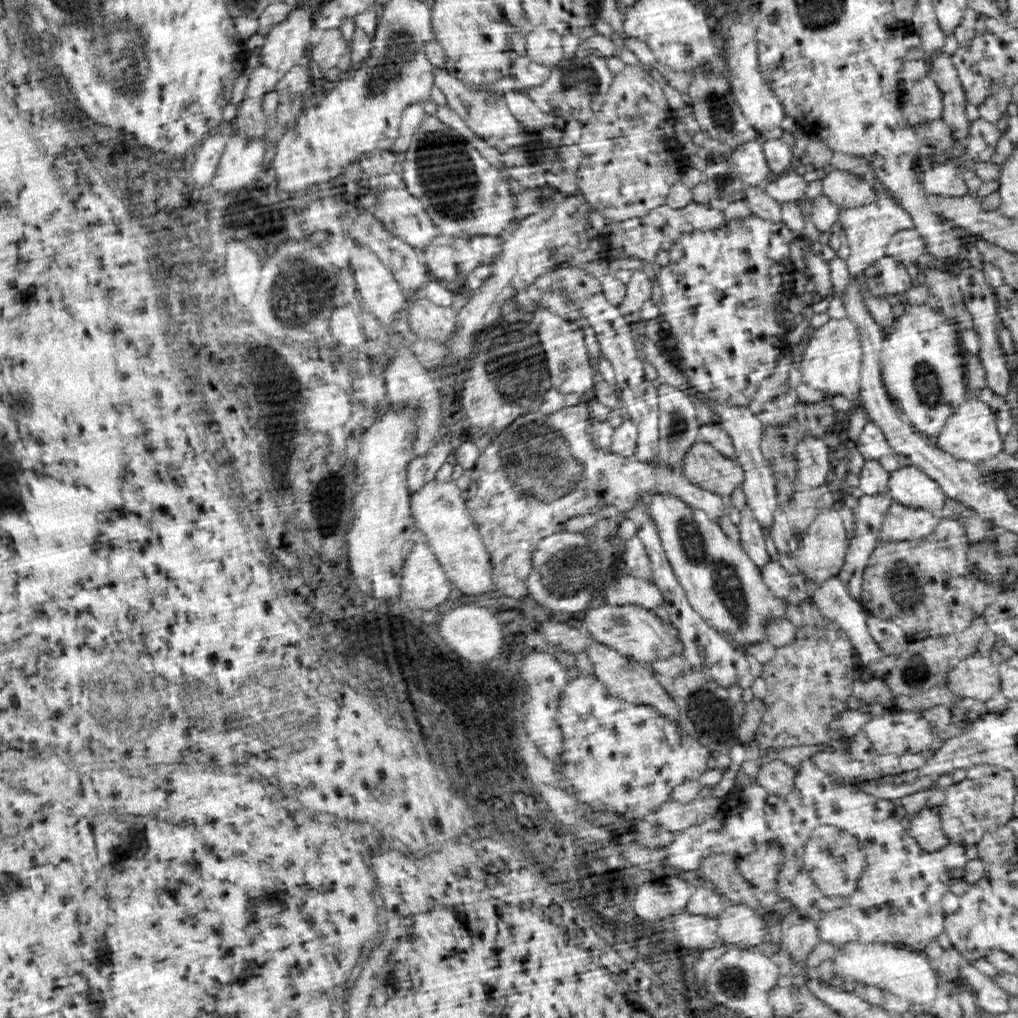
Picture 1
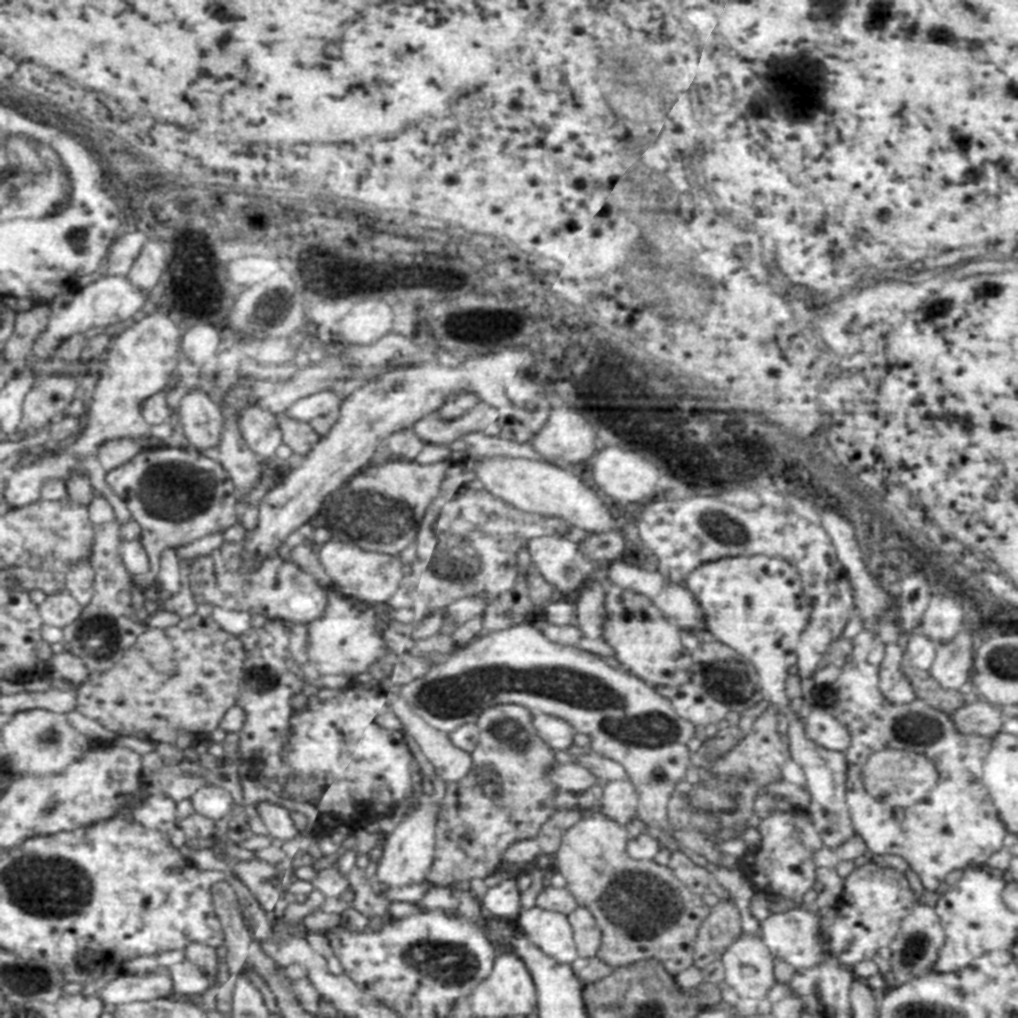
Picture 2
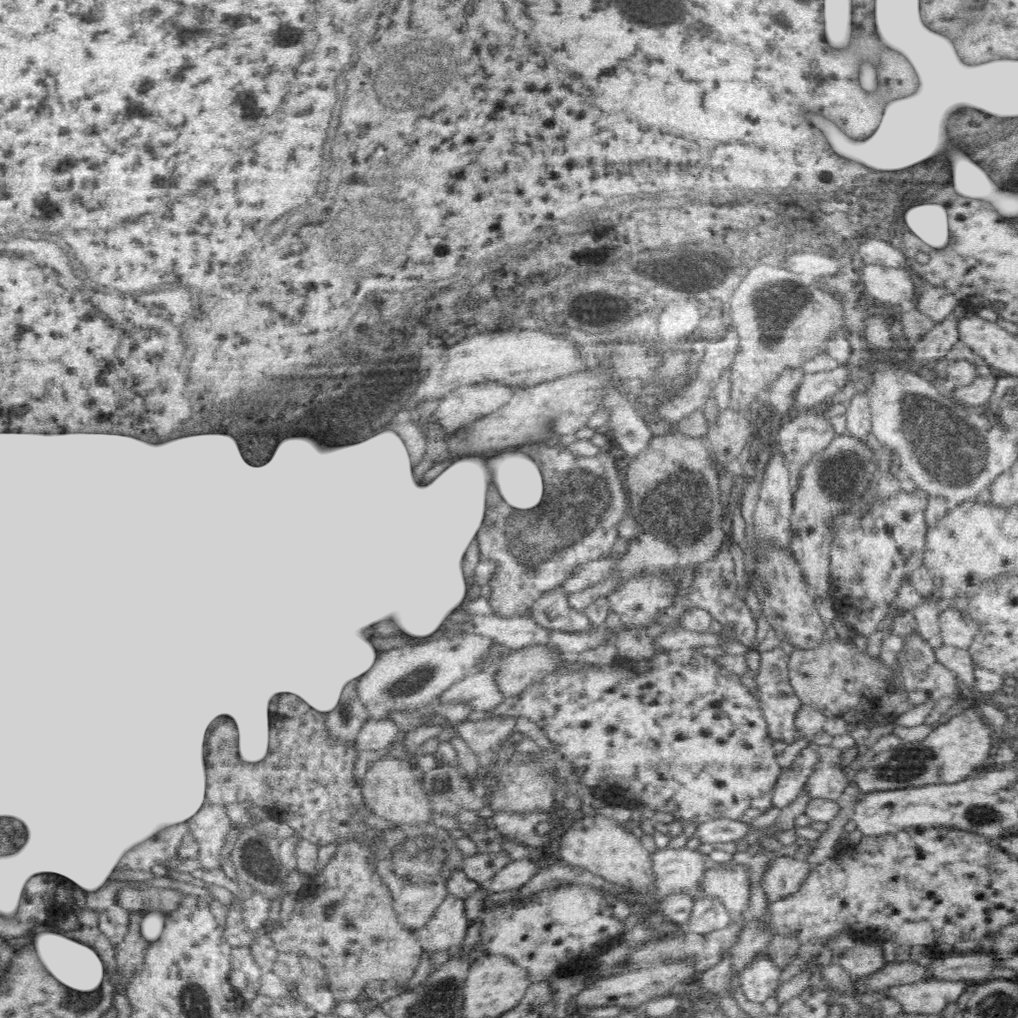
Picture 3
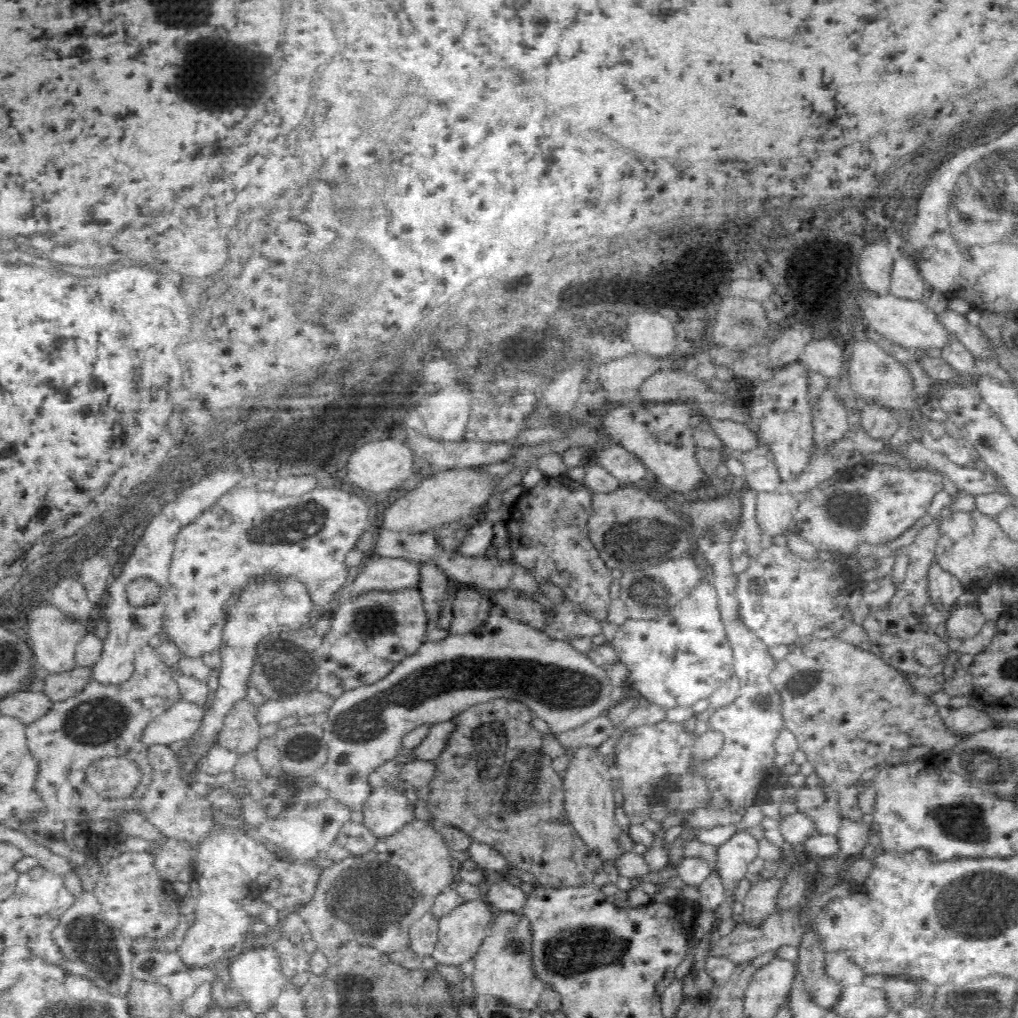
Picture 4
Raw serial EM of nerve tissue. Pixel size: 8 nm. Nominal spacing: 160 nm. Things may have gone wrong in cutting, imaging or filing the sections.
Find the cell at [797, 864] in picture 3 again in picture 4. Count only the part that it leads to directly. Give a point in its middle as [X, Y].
[762, 903]

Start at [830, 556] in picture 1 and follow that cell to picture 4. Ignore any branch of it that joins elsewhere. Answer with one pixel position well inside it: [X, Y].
[373, 900]

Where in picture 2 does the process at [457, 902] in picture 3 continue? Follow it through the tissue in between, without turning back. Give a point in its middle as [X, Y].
[550, 934]

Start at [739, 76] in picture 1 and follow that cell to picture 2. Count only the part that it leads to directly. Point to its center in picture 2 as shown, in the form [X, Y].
[159, 813]

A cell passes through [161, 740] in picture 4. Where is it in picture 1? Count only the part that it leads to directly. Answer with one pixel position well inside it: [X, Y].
[777, 778]

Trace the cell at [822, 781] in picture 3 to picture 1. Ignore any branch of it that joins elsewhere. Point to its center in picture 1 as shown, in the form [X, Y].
[753, 166]

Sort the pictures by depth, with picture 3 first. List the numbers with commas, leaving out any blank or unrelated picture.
3, 1, 2, 4

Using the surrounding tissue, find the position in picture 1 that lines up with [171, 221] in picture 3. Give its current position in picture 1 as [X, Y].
[300, 889]

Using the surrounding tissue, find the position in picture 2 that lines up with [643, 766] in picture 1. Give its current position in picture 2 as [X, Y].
[777, 604]

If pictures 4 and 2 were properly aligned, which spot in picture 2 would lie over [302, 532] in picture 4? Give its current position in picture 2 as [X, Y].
[708, 545]

